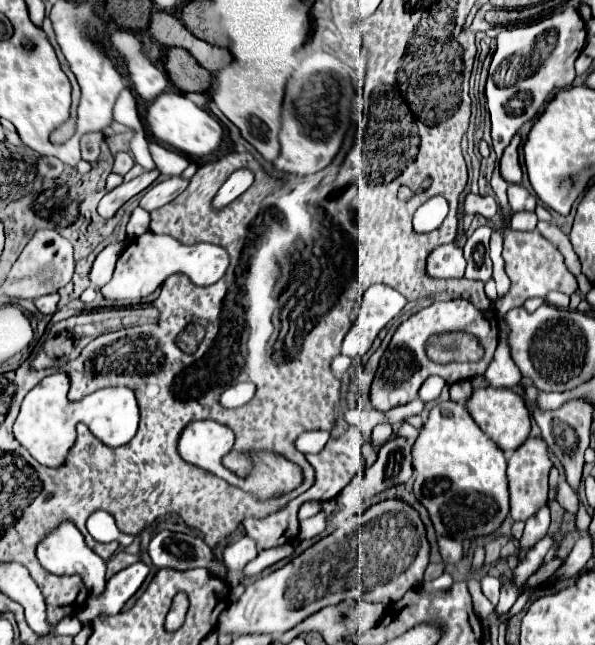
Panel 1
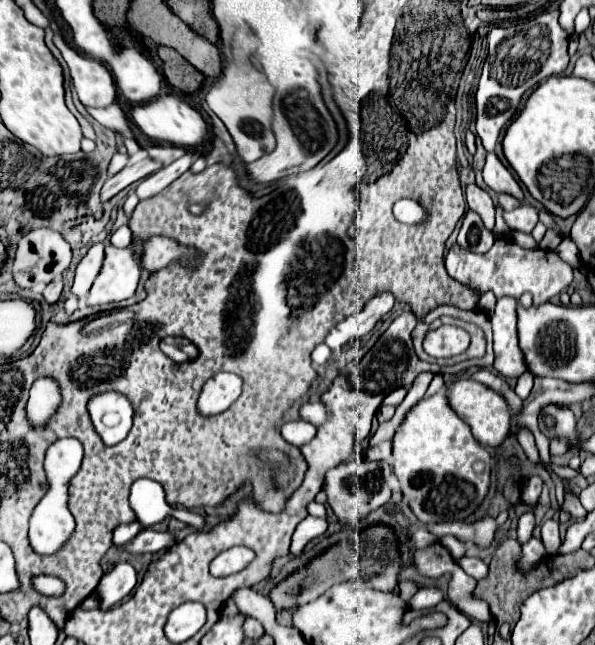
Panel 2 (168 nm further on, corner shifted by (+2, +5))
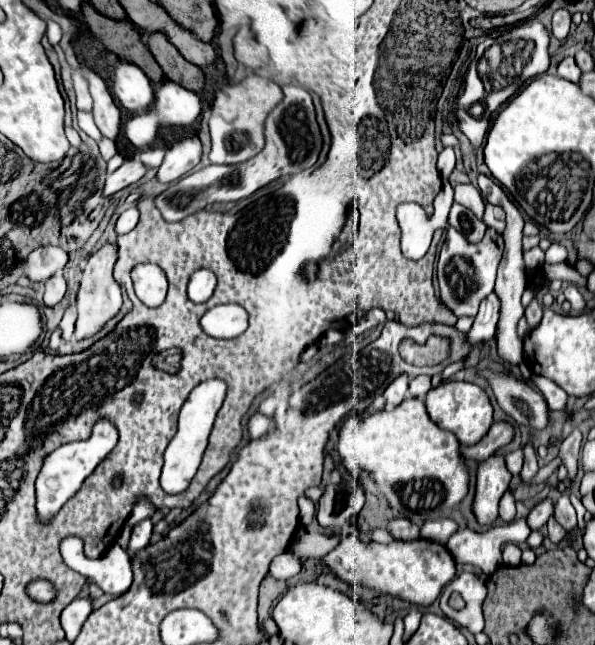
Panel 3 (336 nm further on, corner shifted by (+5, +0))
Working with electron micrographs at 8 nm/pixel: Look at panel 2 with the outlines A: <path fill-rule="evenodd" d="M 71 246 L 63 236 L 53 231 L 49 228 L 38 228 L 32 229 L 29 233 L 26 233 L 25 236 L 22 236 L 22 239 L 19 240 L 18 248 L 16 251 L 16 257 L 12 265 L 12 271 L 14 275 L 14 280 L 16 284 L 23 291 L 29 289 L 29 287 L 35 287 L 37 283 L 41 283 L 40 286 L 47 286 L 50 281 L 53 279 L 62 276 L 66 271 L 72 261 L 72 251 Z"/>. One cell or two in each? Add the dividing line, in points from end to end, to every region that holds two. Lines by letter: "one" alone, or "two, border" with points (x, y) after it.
A: one

